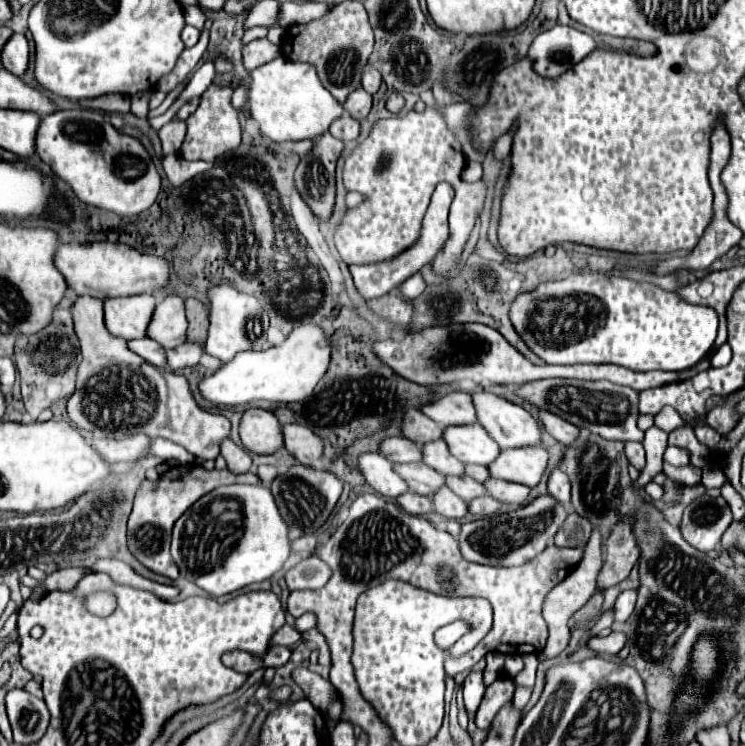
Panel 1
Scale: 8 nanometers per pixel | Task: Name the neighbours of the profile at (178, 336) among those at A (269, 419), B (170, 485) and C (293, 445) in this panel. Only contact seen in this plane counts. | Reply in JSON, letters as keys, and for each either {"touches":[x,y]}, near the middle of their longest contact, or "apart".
{"A":"apart","B":"apart","C":"apart"}

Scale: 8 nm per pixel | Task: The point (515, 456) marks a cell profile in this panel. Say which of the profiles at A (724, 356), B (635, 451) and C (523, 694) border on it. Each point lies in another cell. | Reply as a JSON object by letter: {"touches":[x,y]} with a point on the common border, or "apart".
{"A":"apart","B":"apart","C":"apart"}

